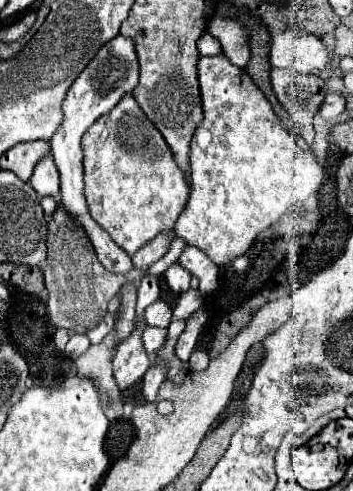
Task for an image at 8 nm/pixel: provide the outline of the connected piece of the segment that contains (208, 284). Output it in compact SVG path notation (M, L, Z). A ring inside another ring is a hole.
M184 246L182 254L176 260L182 268L186 268L192 276L200 280L200 294L208 296L218 286L218 266L202 252L192 246Z

